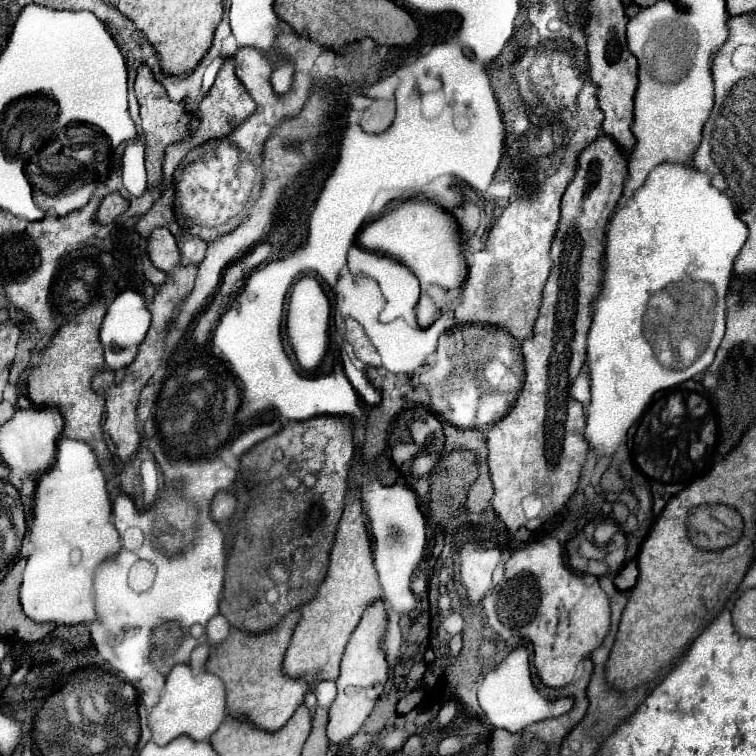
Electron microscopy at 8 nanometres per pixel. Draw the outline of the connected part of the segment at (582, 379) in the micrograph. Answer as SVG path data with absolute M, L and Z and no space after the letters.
M580 371L580 375L576 377L574 385L572 385L572 397L580 403L584 403L584 407L590 405L590 379L588 373Z

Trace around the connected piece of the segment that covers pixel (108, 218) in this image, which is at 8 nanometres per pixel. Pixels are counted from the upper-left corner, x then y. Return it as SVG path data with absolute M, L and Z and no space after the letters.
M114 191L114 193L110 193L110 195L106 195L104 197L104 201L100 203L100 207L98 207L98 211L96 211L96 221L98 223L112 223L118 215L122 215L126 209L128 209L128 205L130 205L130 201L126 201L118 191Z

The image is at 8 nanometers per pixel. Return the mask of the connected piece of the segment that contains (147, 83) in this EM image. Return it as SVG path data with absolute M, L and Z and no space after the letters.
M146 65L138 67L136 77L136 99L140 103L140 119L142 119L142 131L144 131L144 145L146 145L146 171L148 171L148 185L154 187L162 181L162 161L164 161L164 149L170 143L180 141L182 137L188 137L198 127L198 119L184 113L182 103L174 103L166 97L164 87L152 77L150 69Z

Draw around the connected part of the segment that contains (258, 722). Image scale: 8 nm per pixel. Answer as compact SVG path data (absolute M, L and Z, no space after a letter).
M294 609L278 623L278 627L262 635L250 635L232 629L230 637L222 645L212 647L214 653L210 653L206 671L218 675L226 683L228 713L232 717L244 719L256 729L274 733L280 727L284 727L288 719L294 715L294 711L302 705L304 695L308 691L306 681L288 679L282 671L282 659L298 619L300 619L300 609Z

